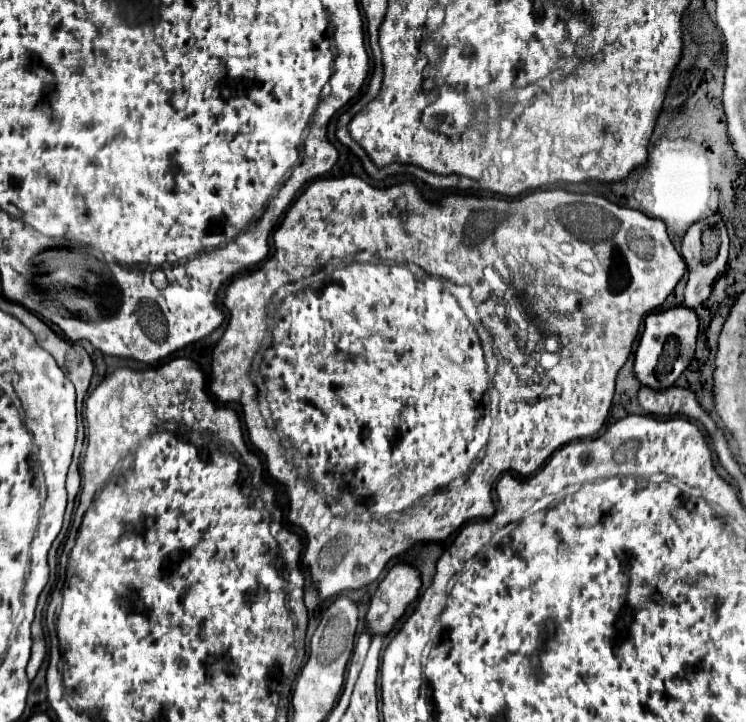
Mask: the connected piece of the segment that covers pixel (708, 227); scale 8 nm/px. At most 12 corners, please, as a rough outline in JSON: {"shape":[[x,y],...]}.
{"shape":[[716,213],[692,225],[680,253],[688,267],[682,305],[696,309],[728,261]]}

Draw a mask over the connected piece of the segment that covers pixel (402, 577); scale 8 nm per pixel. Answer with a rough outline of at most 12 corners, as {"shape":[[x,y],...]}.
{"shape":[[394,565],[366,613],[370,637],[388,635],[418,597],[420,573]]}

